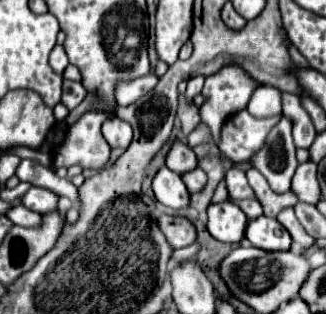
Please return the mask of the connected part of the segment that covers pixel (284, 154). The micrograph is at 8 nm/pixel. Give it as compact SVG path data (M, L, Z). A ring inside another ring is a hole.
M282 117L280 123L266 137L266 147L254 155L250 161L270 183L272 191L286 193L290 189L290 179L298 167L296 147L292 143L292 123Z

